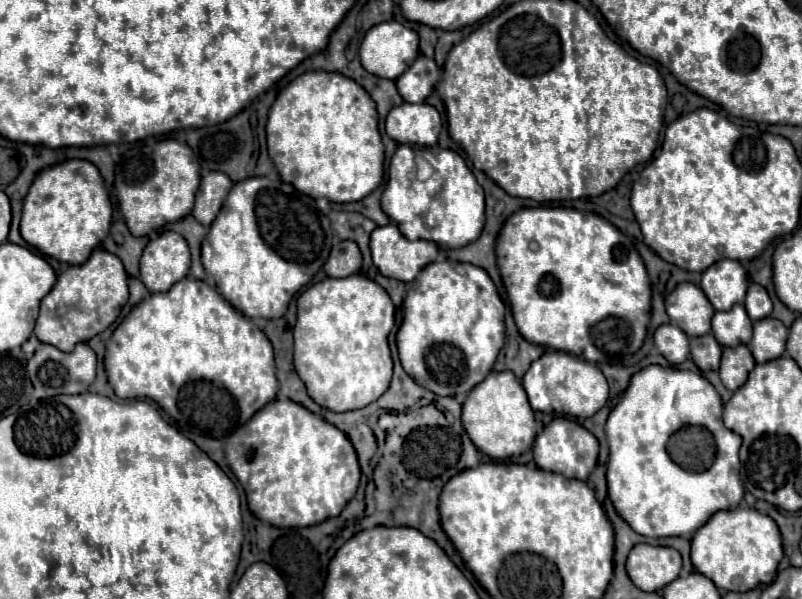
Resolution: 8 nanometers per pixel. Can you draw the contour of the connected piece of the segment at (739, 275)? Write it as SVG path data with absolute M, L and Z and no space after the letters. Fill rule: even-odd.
M720 259L702 273L700 289L716 311L742 303L748 289L748 275L738 261Z

